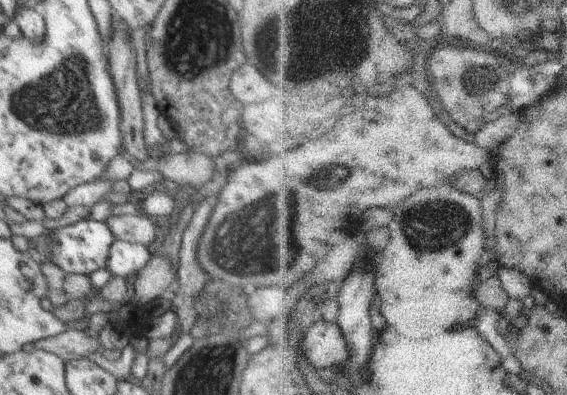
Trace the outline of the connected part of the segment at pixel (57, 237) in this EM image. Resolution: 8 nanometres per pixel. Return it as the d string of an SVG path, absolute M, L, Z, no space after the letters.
M83 219L75 224L60 227L55 229L49 236L46 246L48 247L48 260L44 259L46 262L51 262L55 266L58 266L63 272L67 274L78 274L82 276L89 276L92 272L95 272L101 268L106 268L106 263L108 260L109 250L111 244L114 242L115 238L113 234L109 231L109 228L103 222L97 222L97 220L86 220Z

